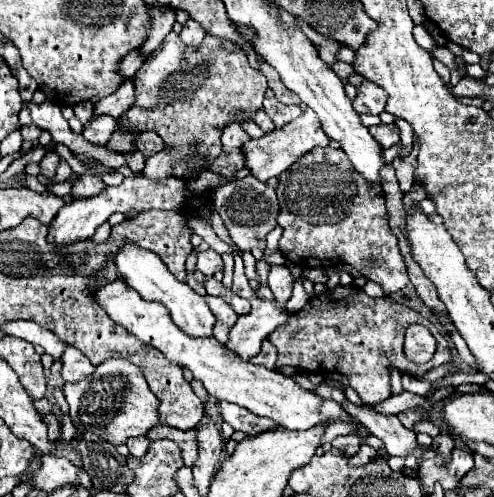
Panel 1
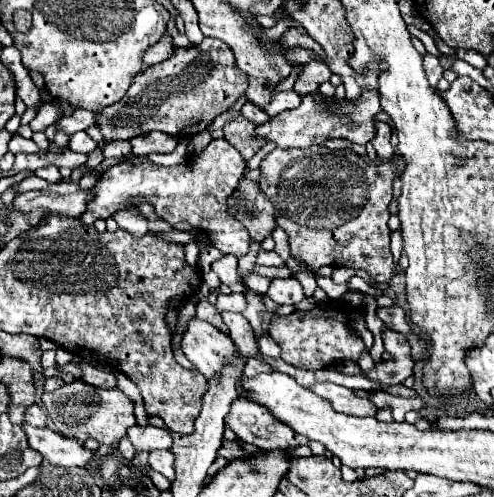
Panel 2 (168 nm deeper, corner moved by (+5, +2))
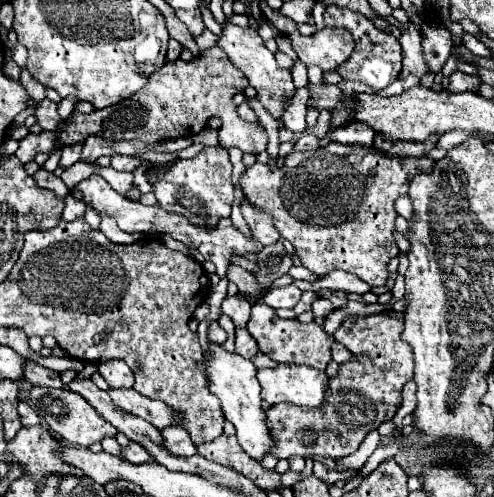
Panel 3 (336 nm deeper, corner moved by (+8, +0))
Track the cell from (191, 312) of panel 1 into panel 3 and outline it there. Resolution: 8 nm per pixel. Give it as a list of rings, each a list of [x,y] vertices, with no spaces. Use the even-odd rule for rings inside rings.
[[[208,343],[208,353],[202,359],[204,375],[208,379],[208,389],[220,399],[224,417],[236,427],[236,437],[242,449],[256,461],[260,461],[272,447],[272,439],[264,421],[264,409],[260,407],[260,383],[256,379],[256,367],[252,361],[230,353],[222,343]]]

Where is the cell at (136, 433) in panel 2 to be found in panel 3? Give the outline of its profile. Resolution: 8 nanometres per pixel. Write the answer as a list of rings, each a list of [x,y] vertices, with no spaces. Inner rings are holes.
[[[164,427],[160,429],[162,445],[174,455],[194,455],[196,447],[190,441],[190,435],[182,427]]]

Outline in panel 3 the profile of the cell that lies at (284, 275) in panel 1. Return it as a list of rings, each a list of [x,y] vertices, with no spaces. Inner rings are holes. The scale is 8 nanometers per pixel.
[[[292,283],[292,285],[286,285],[286,287],[270,287],[264,295],[264,303],[278,309],[278,307],[286,307],[286,309],[292,309],[298,301],[300,301],[300,289]]]

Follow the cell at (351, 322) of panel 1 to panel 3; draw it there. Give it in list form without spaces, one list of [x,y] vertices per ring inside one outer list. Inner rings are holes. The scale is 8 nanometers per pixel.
[[[252,305],[252,315],[246,325],[250,335],[256,339],[262,353],[266,353],[276,363],[288,363],[288,365],[310,365],[316,369],[326,369],[330,357],[330,347],[336,343],[336,339],[324,331],[318,323],[300,323],[298,319],[278,319],[274,309],[268,305]]]

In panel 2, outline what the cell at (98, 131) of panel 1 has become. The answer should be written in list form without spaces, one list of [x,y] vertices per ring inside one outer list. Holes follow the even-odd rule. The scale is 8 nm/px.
[[[79,131],[79,133],[75,133],[75,135],[69,137],[69,149],[71,149],[71,151],[91,153],[95,147],[97,147],[97,143],[95,143],[85,131]]]

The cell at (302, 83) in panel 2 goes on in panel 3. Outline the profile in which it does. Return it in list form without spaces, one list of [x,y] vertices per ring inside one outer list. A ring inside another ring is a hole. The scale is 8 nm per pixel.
[[[308,85],[296,89],[296,95],[292,97],[292,105],[286,107],[286,111],[284,111],[282,121],[284,121],[284,125],[288,125],[292,131],[304,131],[304,129],[306,129],[304,117],[306,117],[306,101],[308,101],[308,97],[310,97]]]

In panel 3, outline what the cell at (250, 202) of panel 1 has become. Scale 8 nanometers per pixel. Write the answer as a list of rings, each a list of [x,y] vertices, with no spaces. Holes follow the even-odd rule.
[[[242,199],[240,209],[242,209],[242,215],[244,215],[244,219],[246,219],[248,227],[252,229],[252,235],[254,235],[254,239],[258,243],[272,245],[272,243],[276,243],[280,239],[280,233],[272,225],[272,215],[264,213],[264,211],[258,211],[246,199]]]

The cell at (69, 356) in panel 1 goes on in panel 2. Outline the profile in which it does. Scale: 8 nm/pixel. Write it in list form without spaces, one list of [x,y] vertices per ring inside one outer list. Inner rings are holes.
[[[81,361],[81,369],[83,369],[83,381],[89,383],[89,385],[95,385],[95,387],[103,387],[103,389],[115,389],[117,387],[117,381],[113,377],[111,371],[103,371],[103,369],[97,369],[97,367],[91,367],[89,363]]]

